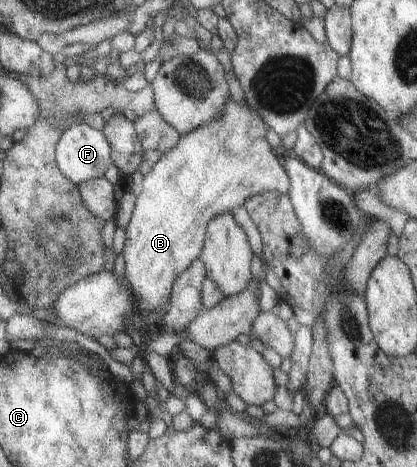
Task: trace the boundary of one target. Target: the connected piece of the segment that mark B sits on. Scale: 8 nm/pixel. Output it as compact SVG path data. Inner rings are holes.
M230 98L226 104L224 104L222 113L220 117L217 117L217 120L211 121L210 123L204 124L202 127L184 134L175 147L162 154L156 162L151 163L150 170L148 170L148 173L143 176L142 182L140 182L138 187L139 191L135 193L133 210L124 228L126 240L124 240L124 246L122 246L122 251L120 252L120 256L122 256L122 260L124 261L124 276L122 279L125 284L128 284L128 288L135 294L136 298L138 298L140 313L148 315L149 313L158 313L159 311L165 310L170 300L172 284L175 283L175 280L180 274L199 256L205 238L206 226L210 220L214 219L214 216L230 213L231 210L240 207L244 203L244 200L247 200L250 196L256 195L261 191L275 191L280 195L285 195L287 193L289 182L283 167L279 164L279 154L276 150L270 148L264 138L267 129L264 122L255 113L252 113L251 109L245 106L244 101L243 103L235 103Z

